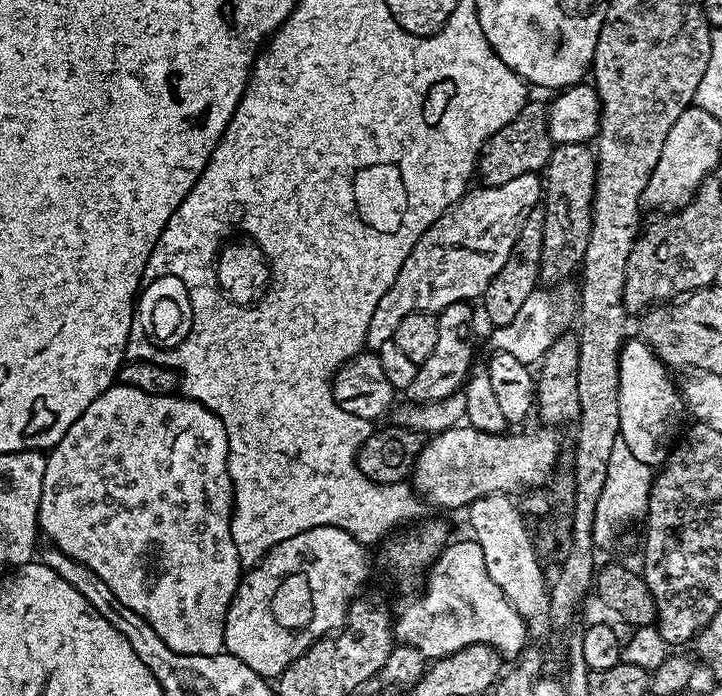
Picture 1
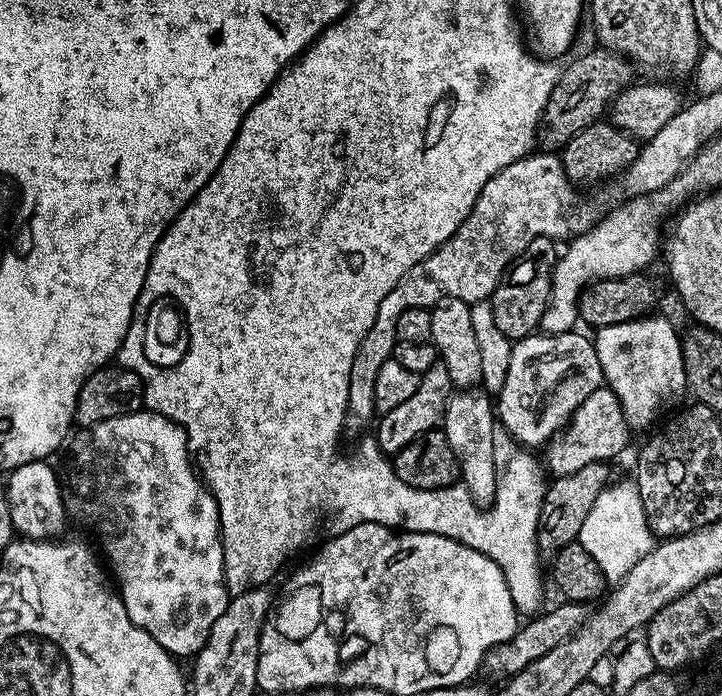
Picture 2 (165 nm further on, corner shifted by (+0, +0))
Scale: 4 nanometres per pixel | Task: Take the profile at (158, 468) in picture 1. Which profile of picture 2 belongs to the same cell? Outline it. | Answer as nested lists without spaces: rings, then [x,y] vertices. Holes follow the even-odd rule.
[[[141,410],[114,418],[106,418],[89,428],[80,428],[77,433],[77,436],[75,433],[70,440],[72,465],[68,468],[68,480],[66,476],[66,504],[71,515],[73,512],[86,527],[96,531],[96,536],[100,539],[101,549],[99,548],[99,551],[102,556],[102,551],[104,551],[103,559],[118,585],[120,597],[126,606],[126,614],[130,614],[130,622],[134,622],[142,630],[146,630],[146,634],[150,634],[150,638],[154,638],[173,656],[177,658],[195,657],[196,653],[202,650],[202,646],[206,646],[206,638],[210,638],[210,630],[214,630],[214,622],[218,622],[218,618],[222,618],[222,610],[226,610],[230,593],[228,583],[224,580],[224,547],[220,541],[218,506],[212,497],[212,491],[209,490],[194,467],[194,460],[188,446],[188,435],[173,420],[151,410]]]

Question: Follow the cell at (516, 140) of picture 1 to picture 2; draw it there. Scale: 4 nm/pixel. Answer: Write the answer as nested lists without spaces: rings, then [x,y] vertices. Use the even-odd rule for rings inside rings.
[[[596,46],[593,52],[584,52],[577,60],[563,65],[560,81],[554,86],[540,119],[539,147],[544,150],[563,150],[570,138],[574,138],[574,134],[586,130],[586,126],[597,123],[603,117],[600,115],[603,112],[605,115],[611,109],[618,94],[632,87],[632,71],[632,61],[603,46]]]

